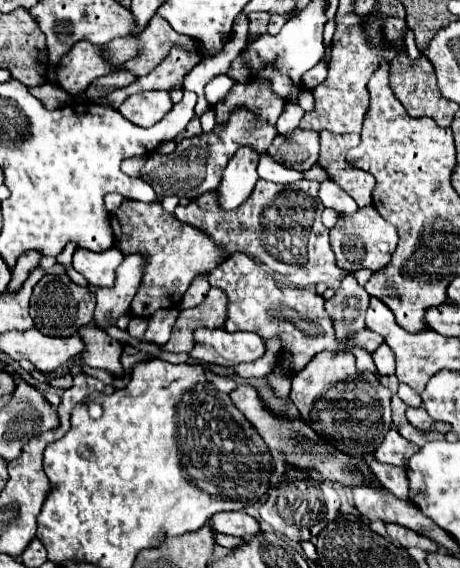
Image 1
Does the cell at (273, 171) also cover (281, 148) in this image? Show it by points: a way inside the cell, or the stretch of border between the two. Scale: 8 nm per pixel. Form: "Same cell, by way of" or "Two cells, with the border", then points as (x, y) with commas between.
Two cells, with the border (267, 153), (269, 154), (269, 156), (271, 156), (271, 158), (273, 158), (273, 160), (280, 162), (283, 166), (289, 167), (290, 169), (302, 173)

